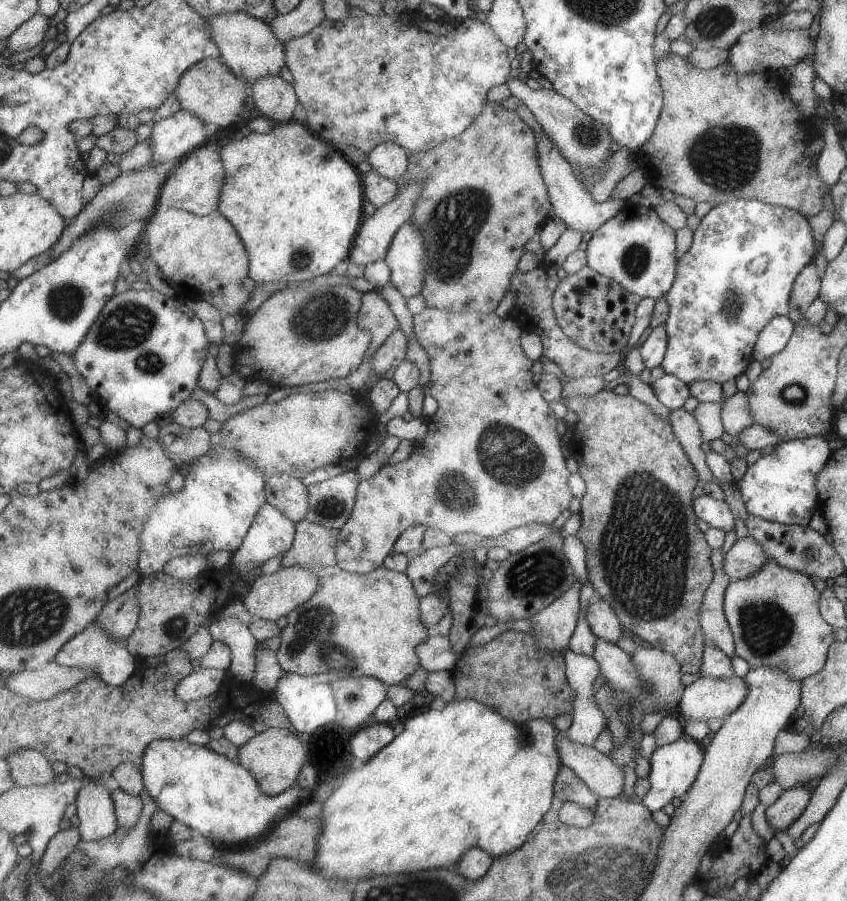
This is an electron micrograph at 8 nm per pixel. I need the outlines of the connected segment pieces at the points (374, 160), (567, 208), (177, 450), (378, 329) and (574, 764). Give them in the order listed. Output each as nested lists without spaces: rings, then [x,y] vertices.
[[[381,143],[369,155],[371,168],[382,177],[391,179],[396,183],[408,171],[410,154],[406,148],[399,146],[397,143]]]
[[[537,133],[536,139],[541,172],[543,173],[544,183],[547,185],[549,200],[552,201],[550,214],[560,218],[567,228],[580,233],[592,233],[626,205],[625,199],[609,198],[600,203],[591,200],[586,188],[574,177],[572,166],[561,156],[555,143],[545,133]]]
[[[175,422],[165,425],[157,437],[177,466],[207,456],[214,442],[214,436],[207,428],[188,429]]]
[[[376,291],[364,293],[364,303],[358,321],[363,330],[372,333],[367,359],[375,355],[393,332],[399,329],[399,320],[393,314],[389,302],[381,298],[381,294],[377,294]]]
[[[558,731],[555,740],[560,764],[581,777],[597,798],[621,797],[624,783],[622,768],[594,747],[571,742],[564,734]]]

